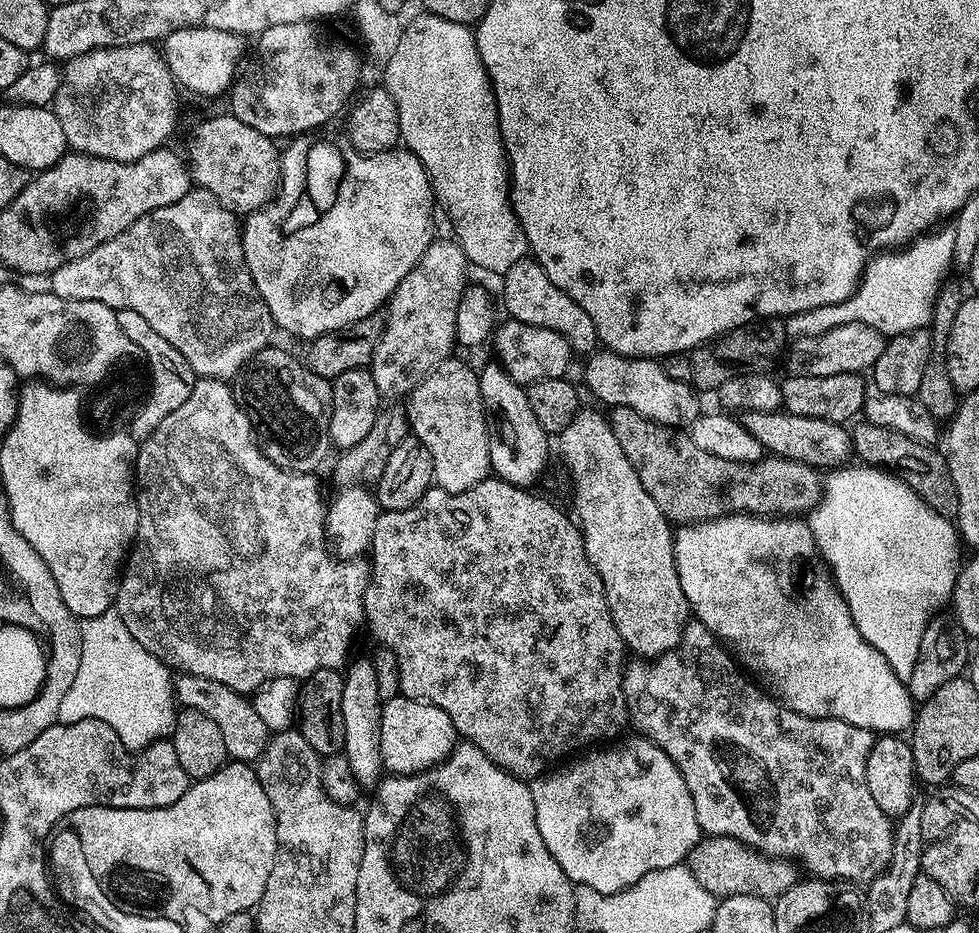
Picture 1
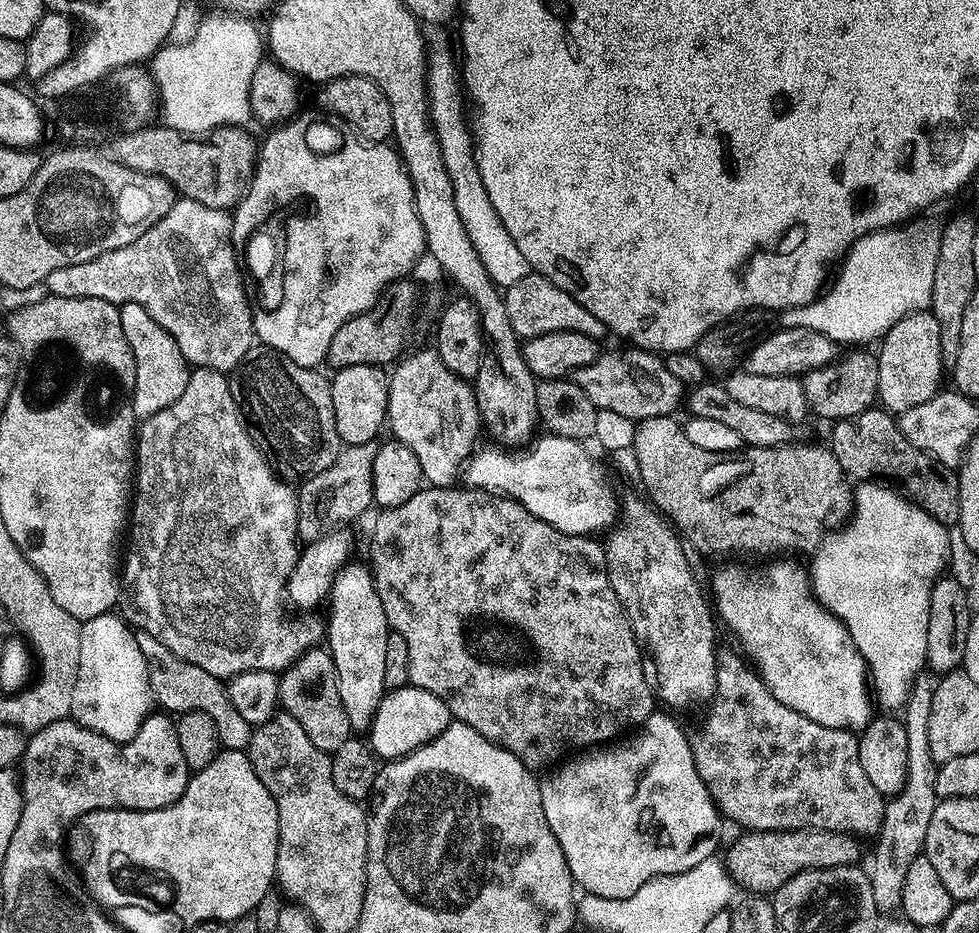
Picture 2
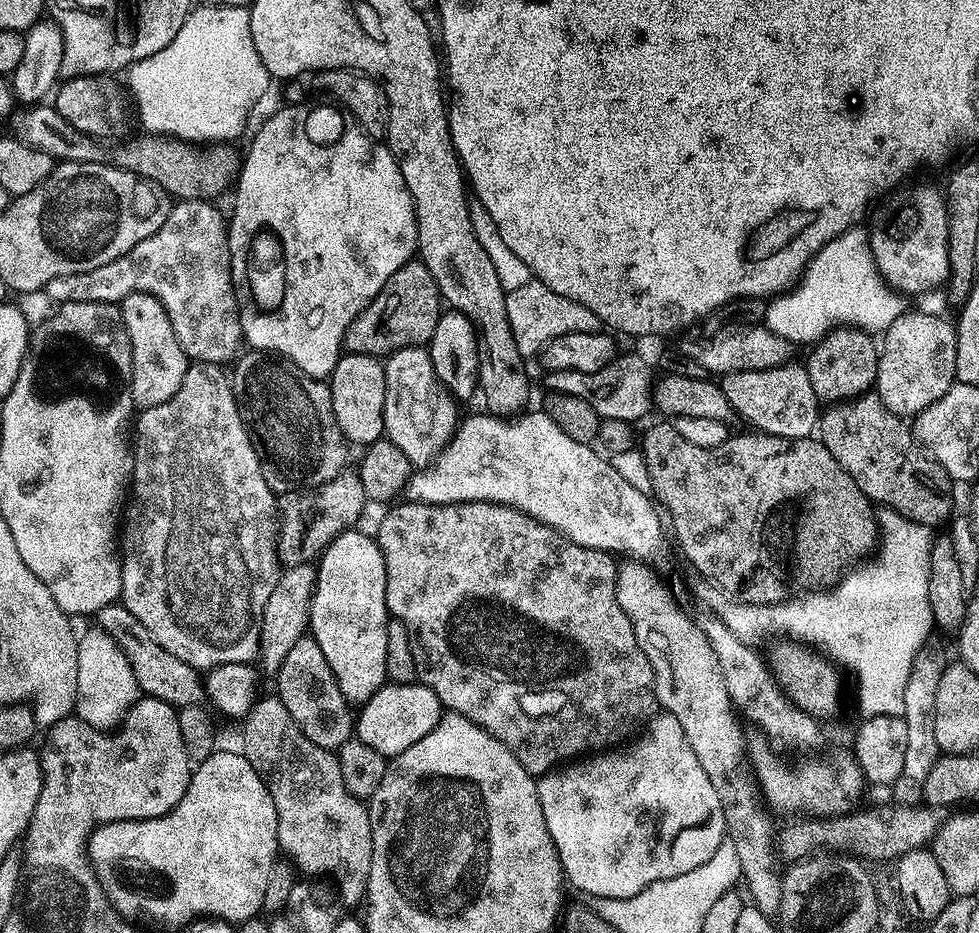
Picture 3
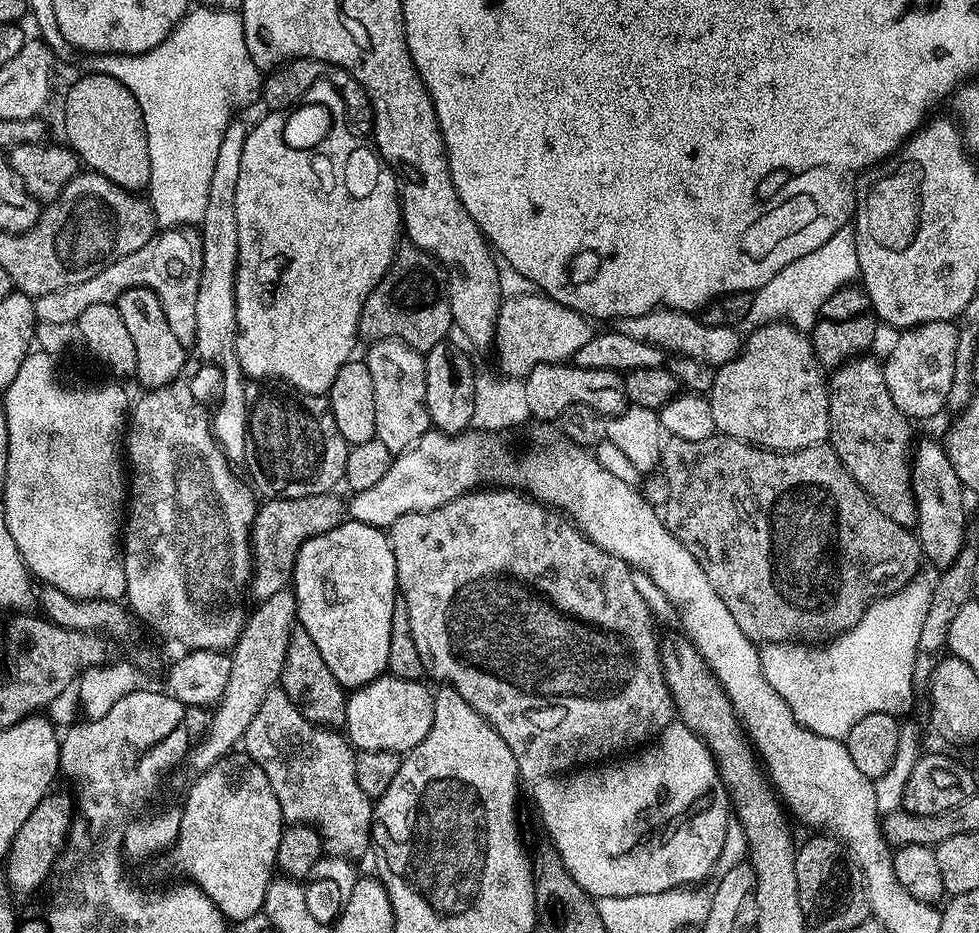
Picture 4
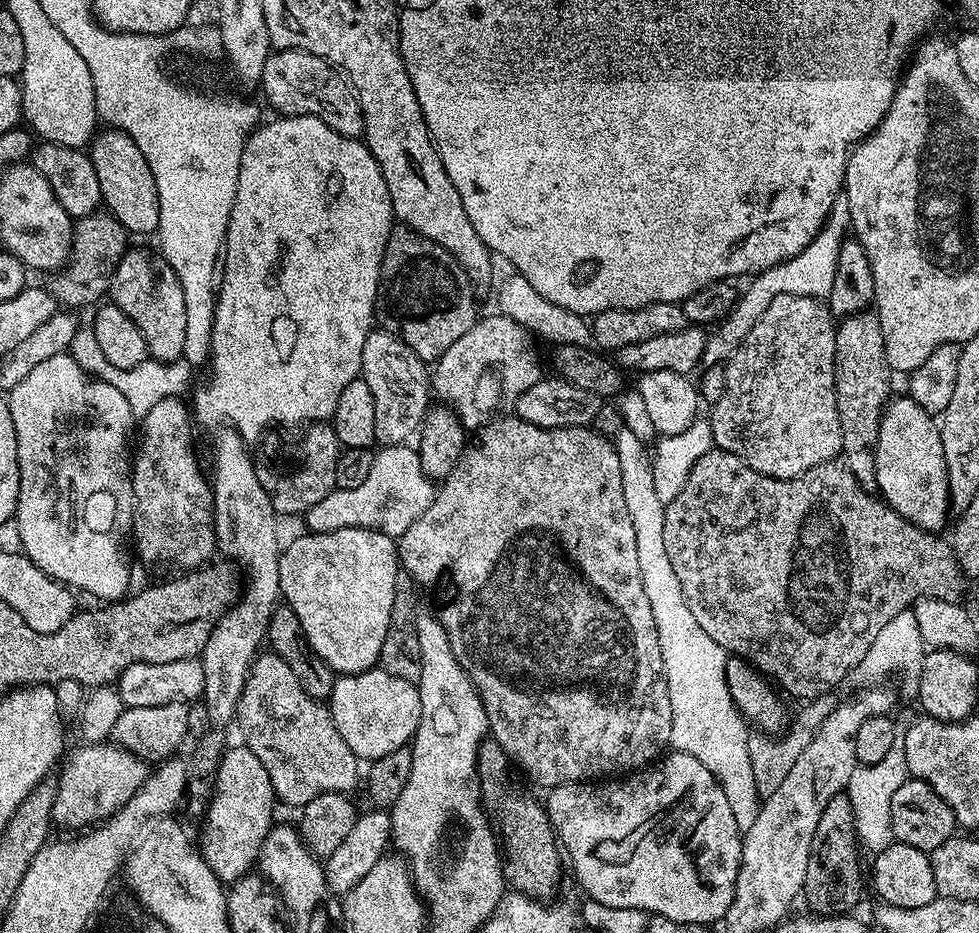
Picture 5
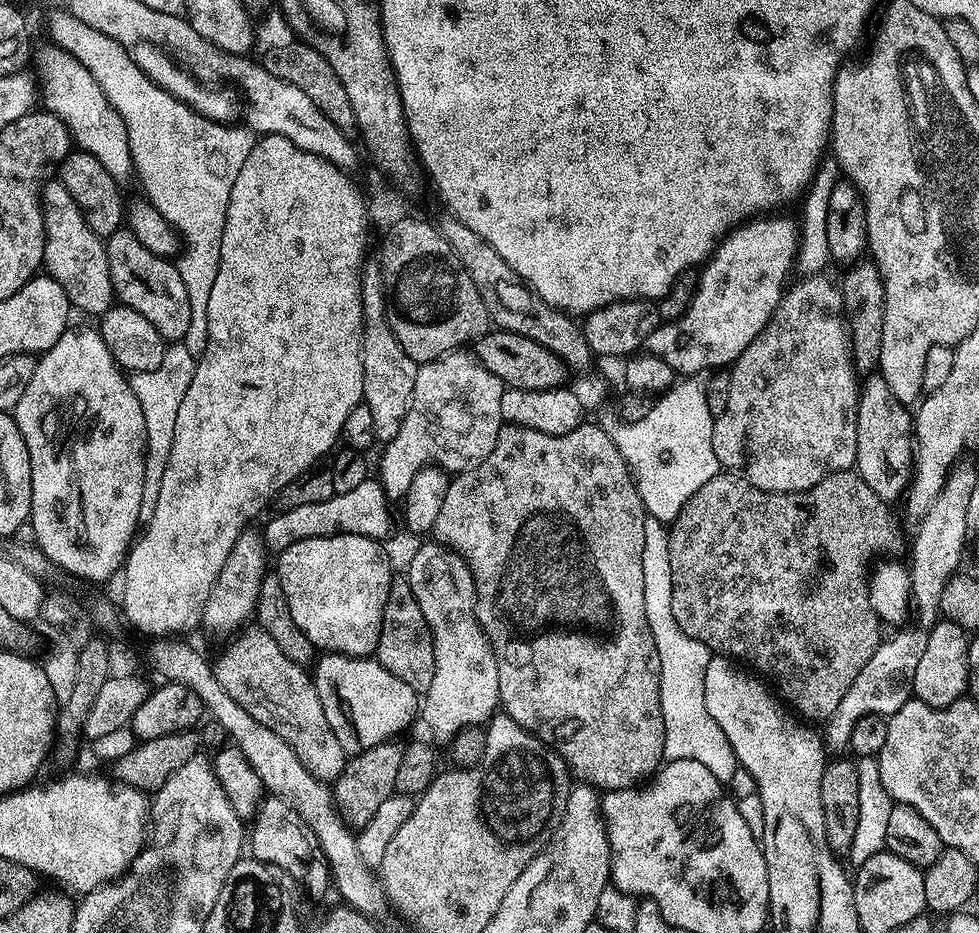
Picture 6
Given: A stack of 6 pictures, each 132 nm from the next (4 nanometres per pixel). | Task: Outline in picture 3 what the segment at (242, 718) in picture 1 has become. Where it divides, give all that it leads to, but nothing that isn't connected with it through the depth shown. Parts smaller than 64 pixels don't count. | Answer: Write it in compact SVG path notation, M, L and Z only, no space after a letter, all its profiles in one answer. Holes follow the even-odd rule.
M117 602L103 608L98 614L98 620L99 631L109 636L120 647L122 654L126 654L144 696L153 696L155 700L166 702L177 710L201 703L205 697L201 673L186 662L174 658L174 654L162 650L162 646L158 646L158 642L154 642L154 638L146 634L142 622L138 622L138 618L134 618L134 614L130 614L123 603Z

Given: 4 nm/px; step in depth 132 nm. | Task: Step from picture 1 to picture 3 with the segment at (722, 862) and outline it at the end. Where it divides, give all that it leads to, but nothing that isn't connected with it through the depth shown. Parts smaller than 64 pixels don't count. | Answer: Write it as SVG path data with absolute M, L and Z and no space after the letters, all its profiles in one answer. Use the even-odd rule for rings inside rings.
M892 802L889 808L884 808L880 816L876 812L854 812L849 814L836 814L831 818L820 818L816 825L812 824L788 824L785 828L781 827L778 832L778 848L783 859L788 862L803 860L815 853L825 844L825 849L831 850L836 854L860 854L865 852L872 860L889 860L895 862L900 859L902 854L910 850L918 850L931 845L935 840L938 830L945 824L946 812L942 808L929 808L927 806L913 806Z

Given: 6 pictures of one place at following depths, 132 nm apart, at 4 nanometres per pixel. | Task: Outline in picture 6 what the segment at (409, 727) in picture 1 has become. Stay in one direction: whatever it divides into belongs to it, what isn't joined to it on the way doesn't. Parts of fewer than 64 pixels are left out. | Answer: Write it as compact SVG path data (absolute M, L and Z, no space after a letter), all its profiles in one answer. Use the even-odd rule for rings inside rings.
M324 654L315 661L314 683L322 702L326 722L334 730L334 738L347 745L348 728L356 735L361 749L389 743L399 732L404 732L418 716L418 693L410 690L383 668L374 658L357 658L339 654Z

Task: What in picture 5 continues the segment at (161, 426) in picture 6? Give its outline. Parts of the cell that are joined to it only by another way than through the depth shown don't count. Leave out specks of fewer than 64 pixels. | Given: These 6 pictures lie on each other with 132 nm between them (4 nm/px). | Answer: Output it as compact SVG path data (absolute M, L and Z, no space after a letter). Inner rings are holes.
M86 324L77 329L69 351L78 364L82 366L85 373L118 390L122 394L122 398L130 403L130 410L133 417L136 418L145 416L155 403L164 400L166 397L183 395L182 392L185 390L190 380L190 372L192 372L191 365L185 363L182 358L168 364L149 358L130 370L120 370L118 366L113 366L107 361L102 349L99 348L98 338L95 337L94 330Z

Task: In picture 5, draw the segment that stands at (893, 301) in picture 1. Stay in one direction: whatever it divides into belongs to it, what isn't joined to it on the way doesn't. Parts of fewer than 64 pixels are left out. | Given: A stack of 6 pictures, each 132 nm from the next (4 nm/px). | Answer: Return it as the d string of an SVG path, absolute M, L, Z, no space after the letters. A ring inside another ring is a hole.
M841 198L834 202L832 212L820 228L819 234L812 239L794 258L784 261L783 264L767 268L751 277L749 286L745 292L739 293L736 305L732 311L711 329L710 335L704 341L704 353L700 359L700 364L724 364L736 353L738 346L750 334L750 326L762 318L766 306L774 302L782 294L794 294L795 296L815 296L817 298L827 298L830 294L830 286L834 286L834 270L840 257L840 249L846 239L846 229L851 225L852 219L848 213L848 202Z

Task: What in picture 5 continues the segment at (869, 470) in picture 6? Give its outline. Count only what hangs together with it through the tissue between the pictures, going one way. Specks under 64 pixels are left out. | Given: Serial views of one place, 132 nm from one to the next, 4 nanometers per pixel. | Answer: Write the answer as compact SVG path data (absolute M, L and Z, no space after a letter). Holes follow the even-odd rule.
M907 394L897 395L888 401L878 426L876 439L876 487L879 495L902 518L906 518L923 532L939 533L939 528L950 517L948 502L948 475L946 474L946 458L942 454L942 438L940 425L934 419L933 413L922 410L918 402L914 402Z

